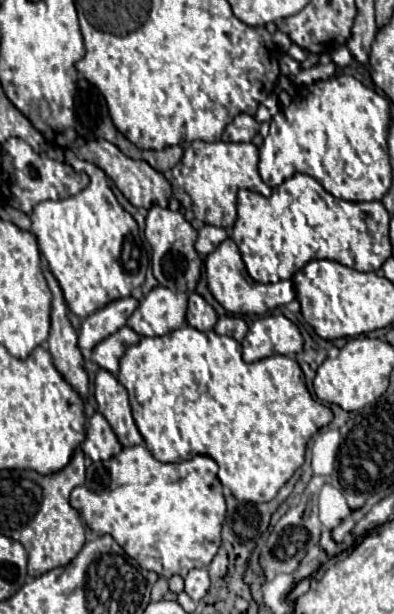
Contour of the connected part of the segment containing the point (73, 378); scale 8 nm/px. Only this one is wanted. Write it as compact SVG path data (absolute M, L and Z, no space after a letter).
M43 264L43 274L53 294L53 310L51 310L51 334L49 334L49 352L53 356L55 368L61 376L85 398L87 396L87 372L83 368L83 354L77 346L77 332L69 322L69 308L63 298L61 286L51 274L49 266Z

